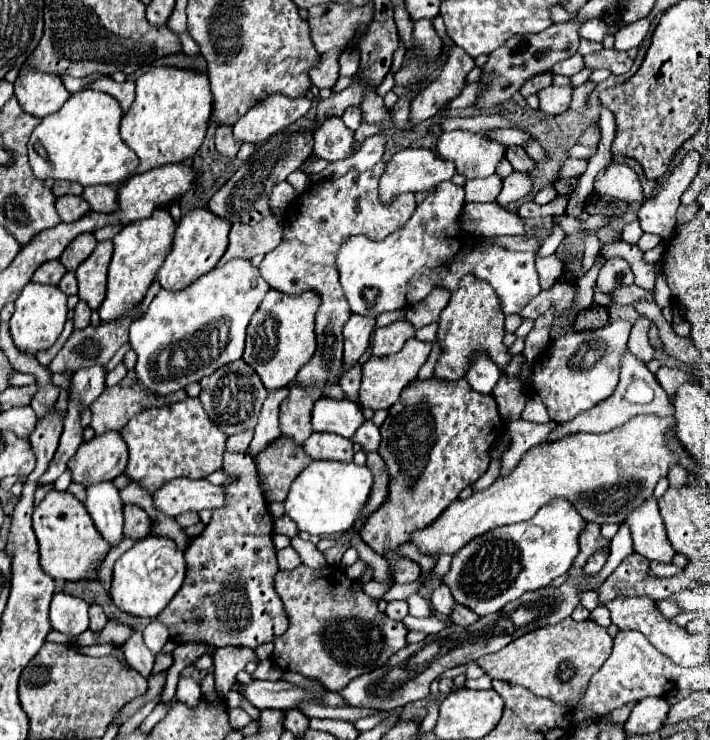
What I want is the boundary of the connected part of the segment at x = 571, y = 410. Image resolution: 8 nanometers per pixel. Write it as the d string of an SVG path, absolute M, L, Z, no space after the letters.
M612 322L598 330L566 332L546 354L534 364L532 388L546 402L550 420L568 422L576 414L582 414L614 394L620 374L620 354L626 348L630 322Z

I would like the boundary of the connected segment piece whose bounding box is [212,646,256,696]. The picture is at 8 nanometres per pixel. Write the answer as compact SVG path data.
M244 646L216 648L212 656L214 656L214 680L216 680L218 696L228 694L228 690L234 686L236 674L242 672L248 662L256 662L254 650Z

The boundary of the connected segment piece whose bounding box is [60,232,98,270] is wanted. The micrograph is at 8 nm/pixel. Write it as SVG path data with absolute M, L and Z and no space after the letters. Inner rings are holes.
M86 232L86 234L80 234L76 236L70 246L66 248L66 252L60 256L60 262L68 268L68 270L76 270L80 262L84 262L92 250L96 248L96 236L92 232Z

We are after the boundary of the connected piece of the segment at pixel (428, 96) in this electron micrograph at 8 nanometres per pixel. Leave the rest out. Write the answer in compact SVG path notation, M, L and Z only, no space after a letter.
M437 15L432 20L432 24L444 45L450 47L450 58L448 58L442 74L426 90L422 90L418 94L418 98L412 100L410 122L414 126L422 124L424 120L430 120L444 106L444 102L456 98L460 94L458 90L464 86L466 74L476 66L474 60L468 58L468 54L464 54L464 50L460 50L445 34L445 25L441 15Z

